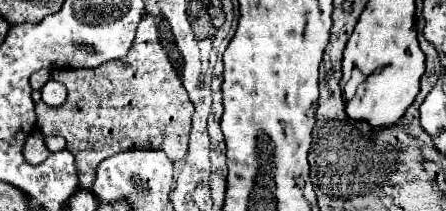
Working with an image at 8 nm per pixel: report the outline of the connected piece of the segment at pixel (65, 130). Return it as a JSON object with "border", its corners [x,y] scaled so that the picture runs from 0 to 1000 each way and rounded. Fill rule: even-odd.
{"border":[[[321,81],[307,128],[307,166],[298,223],[289,232],[280,280],[262,280],[262,299],[231,299],[217,327],[123,327],[117,332],[119,379],[150,403],[150,479],[137,507],[110,507],[96,479],[83,488],[83,573],[96,640],[137,640],[150,659],[150,706],[168,735],[168,791],[177,829],[177,877],[204,905],[217,782],[271,716],[348,697],[365,706],[383,763],[401,763],[419,725],[424,668],[424,583],[433,545],[433,488],[401,384],[388,308],[374,280],[352,166],[352,118],[343,81]]]}

